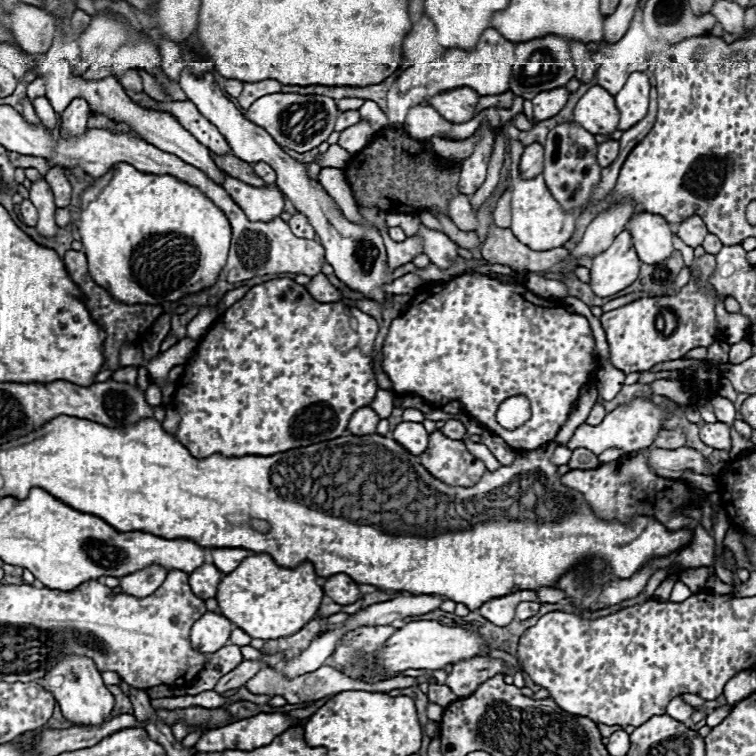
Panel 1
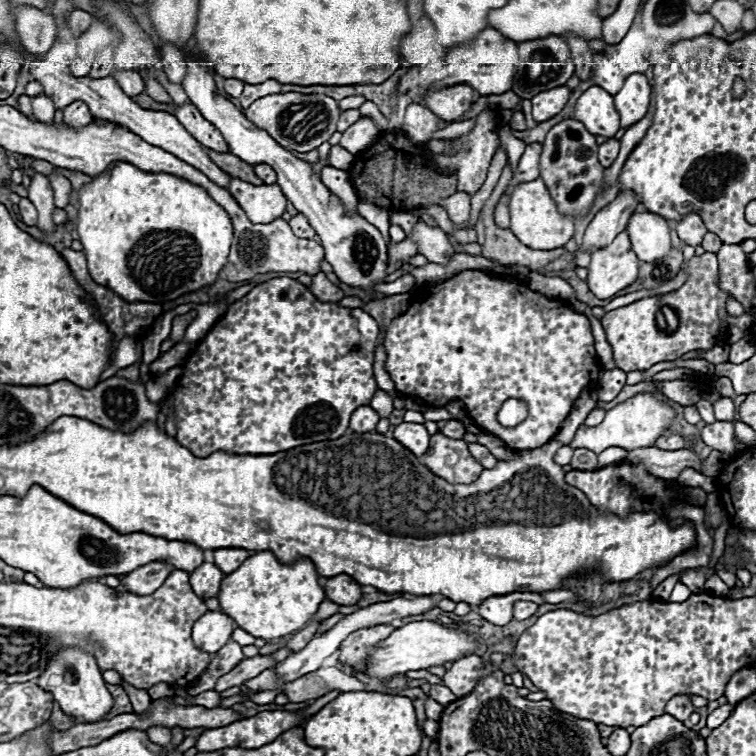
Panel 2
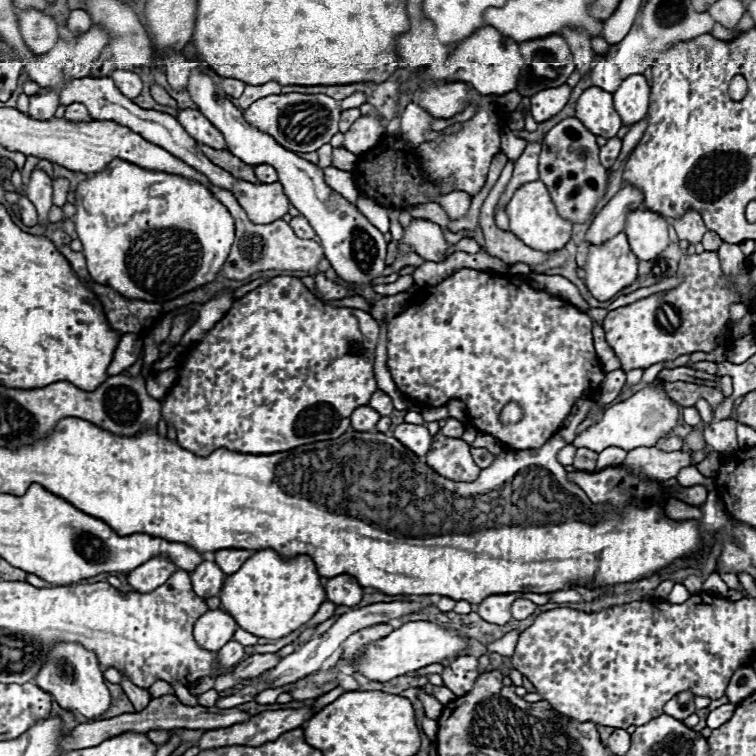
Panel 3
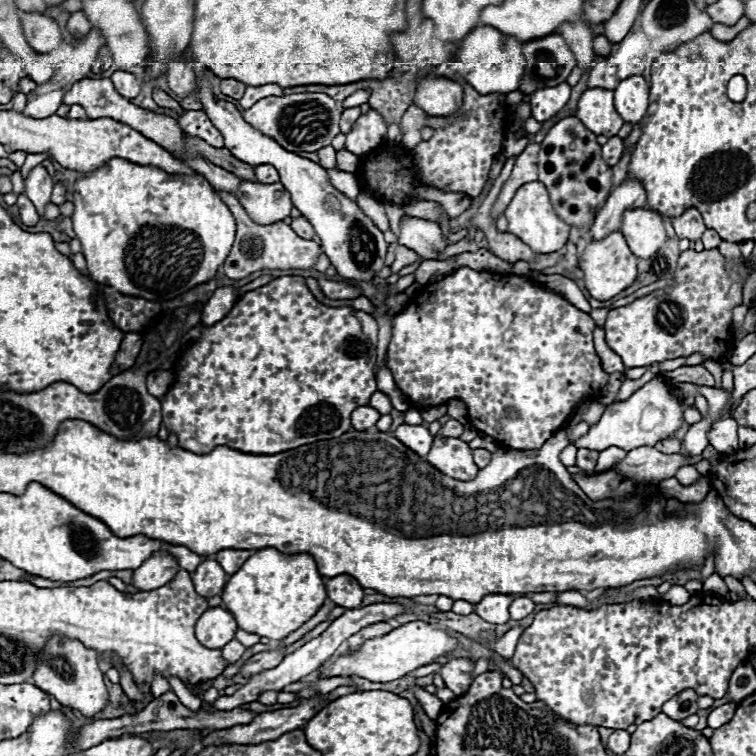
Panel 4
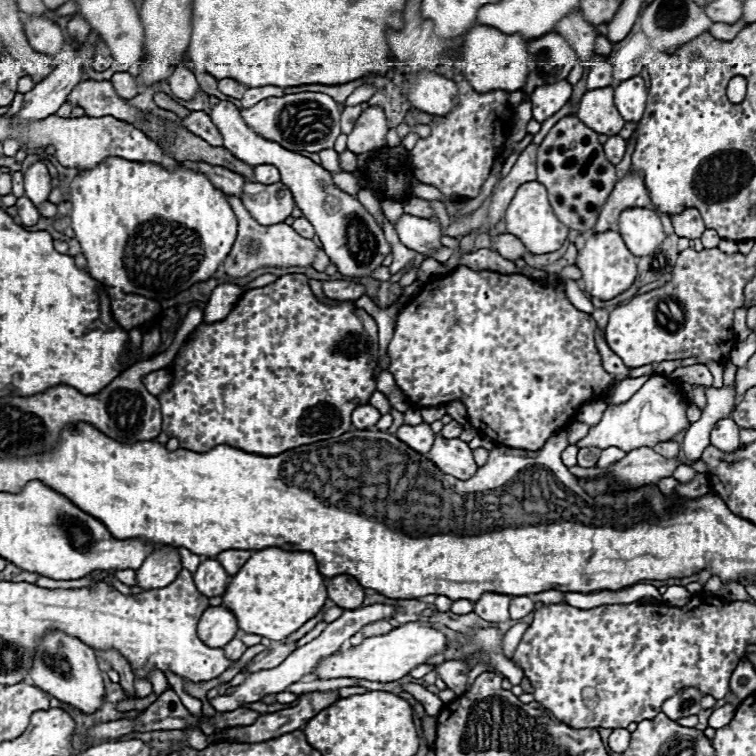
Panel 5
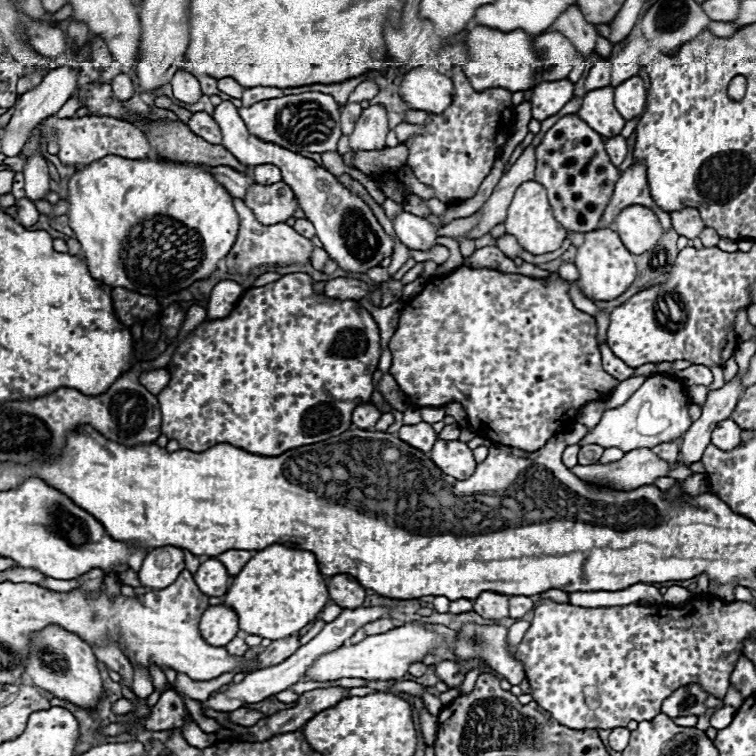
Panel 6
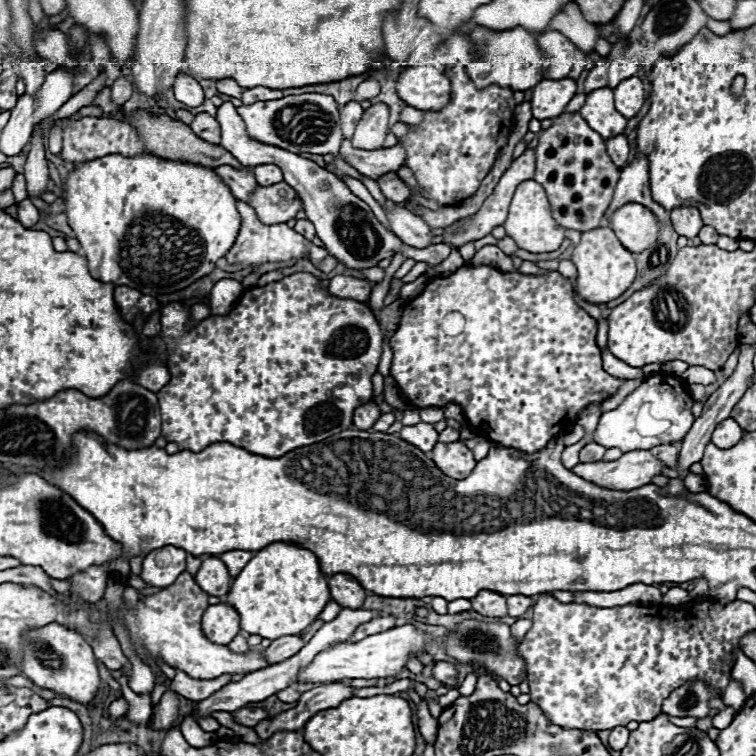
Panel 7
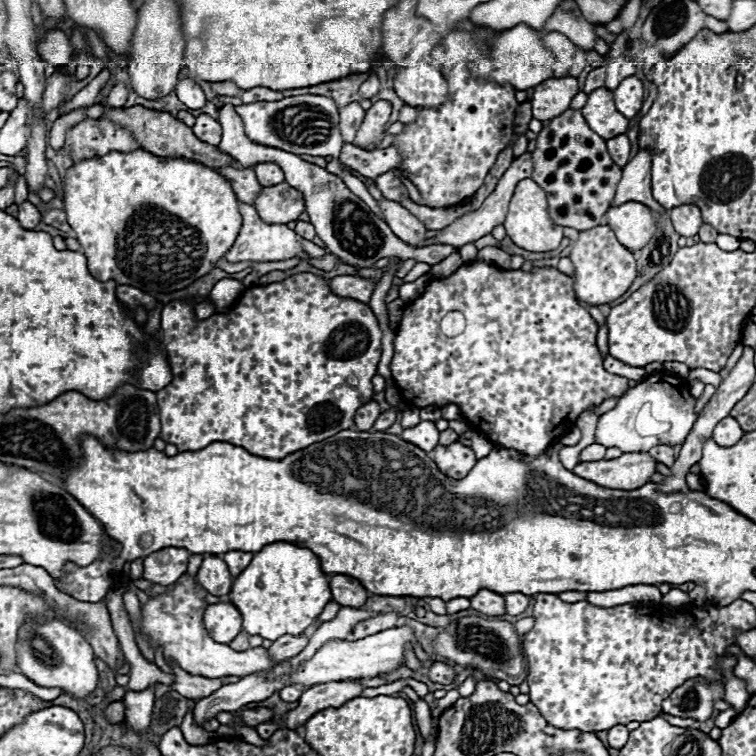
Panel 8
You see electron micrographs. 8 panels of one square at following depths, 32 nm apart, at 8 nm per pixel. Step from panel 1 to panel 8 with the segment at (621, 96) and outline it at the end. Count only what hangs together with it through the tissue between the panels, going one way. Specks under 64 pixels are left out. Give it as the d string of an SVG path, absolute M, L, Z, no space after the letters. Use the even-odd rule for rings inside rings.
M636 76L624 78L620 86L614 90L614 100L620 114L624 114L626 118L634 118L642 108L642 100L644 100L642 82Z

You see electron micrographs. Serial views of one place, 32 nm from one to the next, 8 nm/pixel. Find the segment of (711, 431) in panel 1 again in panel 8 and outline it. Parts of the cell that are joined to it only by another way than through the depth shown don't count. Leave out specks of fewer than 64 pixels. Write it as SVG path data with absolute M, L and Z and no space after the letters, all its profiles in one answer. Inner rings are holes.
M724 418L724 420L720 420L718 424L716 424L716 428L714 428L714 434L712 434L712 438L718 442L718 444L722 444L722 446L734 446L740 438L744 436L744 430L740 428L740 424L734 420L734 418Z

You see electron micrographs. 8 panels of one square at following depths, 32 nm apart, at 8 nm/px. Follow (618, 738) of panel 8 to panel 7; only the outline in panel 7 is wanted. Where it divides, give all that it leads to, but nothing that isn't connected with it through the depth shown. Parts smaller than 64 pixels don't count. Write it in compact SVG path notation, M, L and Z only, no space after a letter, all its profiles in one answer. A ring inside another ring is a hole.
M616 726L610 730L610 736L608 736L608 744L612 750L622 750L628 742L628 728L626 726Z

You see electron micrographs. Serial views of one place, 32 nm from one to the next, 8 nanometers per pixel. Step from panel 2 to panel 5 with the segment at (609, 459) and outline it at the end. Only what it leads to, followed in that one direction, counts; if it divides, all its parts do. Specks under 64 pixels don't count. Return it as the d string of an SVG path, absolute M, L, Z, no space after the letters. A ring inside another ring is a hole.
M614 446L604 448L604 450L602 450L602 456L600 456L600 460L598 460L598 466L600 466L600 468L606 468L606 464L614 464L614 460L620 460L622 456L626 456L626 452L620 450L620 448L614 448Z

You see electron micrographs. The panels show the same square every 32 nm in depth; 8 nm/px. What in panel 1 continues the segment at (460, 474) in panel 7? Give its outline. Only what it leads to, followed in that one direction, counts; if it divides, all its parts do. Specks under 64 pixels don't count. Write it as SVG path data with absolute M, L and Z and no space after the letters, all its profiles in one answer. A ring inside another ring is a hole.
M440 430L430 434L430 444L420 460L432 476L454 486L476 484L486 472L486 466L468 452L464 440L446 438Z

